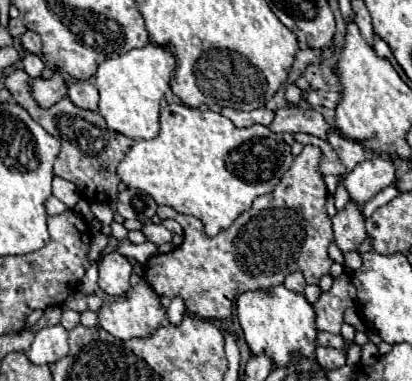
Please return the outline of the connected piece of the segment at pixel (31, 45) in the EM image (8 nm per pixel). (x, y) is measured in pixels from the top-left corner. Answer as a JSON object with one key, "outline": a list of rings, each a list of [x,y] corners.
{"outline":[[[24,32],[22,34],[22,46],[28,50],[28,52],[32,52],[32,54],[36,54],[36,56],[40,56],[40,52],[42,52],[42,40],[40,40],[40,36],[36,34],[36,32]]]}

